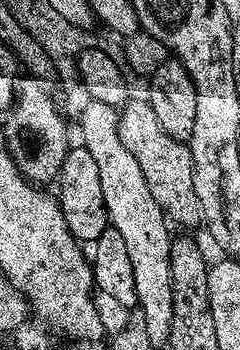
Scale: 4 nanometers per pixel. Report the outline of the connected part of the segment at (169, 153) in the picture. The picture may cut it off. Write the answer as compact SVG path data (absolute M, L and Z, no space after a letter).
M127 100L121 106L118 115L118 134L120 143L132 151L136 163L140 163L140 171L144 171L144 183L148 183L148 191L152 191L152 199L160 203L163 213L175 226L183 225L183 230L190 231L193 225L201 226L204 218L202 204L196 195L194 182L194 164L190 154L190 146L185 141L172 139L160 122L156 120L156 111L152 111L149 100Z

